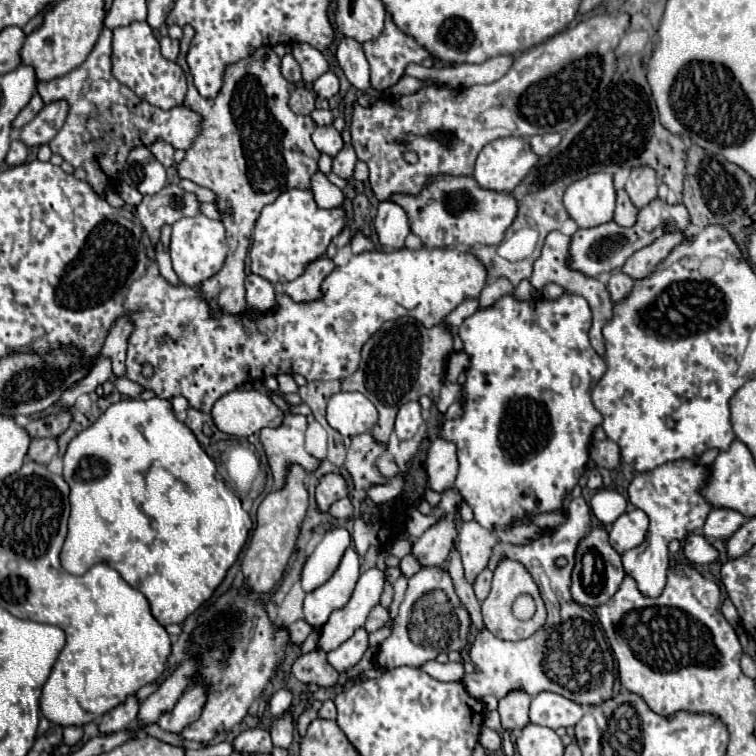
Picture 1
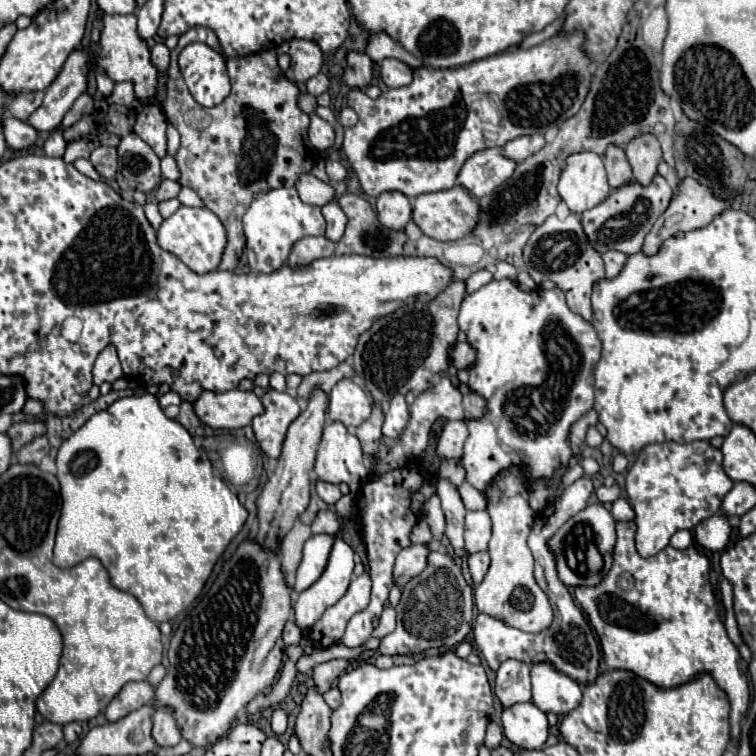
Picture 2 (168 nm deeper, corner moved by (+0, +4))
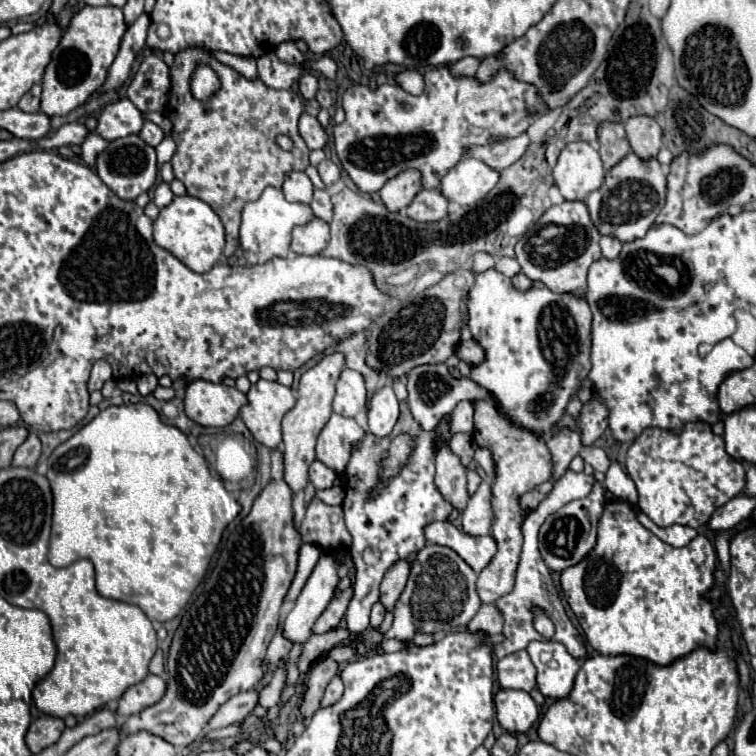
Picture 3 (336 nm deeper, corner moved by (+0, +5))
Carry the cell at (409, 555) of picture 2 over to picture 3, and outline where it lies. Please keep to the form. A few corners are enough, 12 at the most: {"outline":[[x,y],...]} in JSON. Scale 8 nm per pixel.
{"outline":[[407,561],[395,563],[381,581],[385,611],[393,611],[409,575]]}

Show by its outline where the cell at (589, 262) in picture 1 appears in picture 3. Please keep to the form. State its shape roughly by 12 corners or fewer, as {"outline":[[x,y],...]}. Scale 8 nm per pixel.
{"outline":[[629,153],[587,197],[601,235],[643,237],[663,209],[665,173]]}

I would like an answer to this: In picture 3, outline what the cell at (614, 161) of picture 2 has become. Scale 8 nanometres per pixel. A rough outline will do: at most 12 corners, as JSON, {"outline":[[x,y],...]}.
{"outline":[[623,123],[597,127],[599,155],[609,171],[631,151]]}

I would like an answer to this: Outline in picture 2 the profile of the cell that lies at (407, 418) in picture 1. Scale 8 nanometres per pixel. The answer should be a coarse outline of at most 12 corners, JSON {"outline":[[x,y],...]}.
{"outline":[[393,396],[383,436],[399,438],[409,422],[405,396]]}

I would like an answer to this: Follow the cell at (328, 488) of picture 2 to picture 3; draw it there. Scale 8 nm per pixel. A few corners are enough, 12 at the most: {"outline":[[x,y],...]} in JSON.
{"outline":[[313,461],[309,481],[315,489],[327,489],[335,481],[335,471]]}

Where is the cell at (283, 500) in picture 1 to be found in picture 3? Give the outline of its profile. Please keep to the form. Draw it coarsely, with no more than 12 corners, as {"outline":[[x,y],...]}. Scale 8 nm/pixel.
{"outline":[[331,353],[299,381],[283,417],[285,481],[309,483],[315,441],[345,365]]}

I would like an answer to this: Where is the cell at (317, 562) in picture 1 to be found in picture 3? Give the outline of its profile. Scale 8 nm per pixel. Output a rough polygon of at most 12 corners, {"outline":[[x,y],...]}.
{"outline":[[303,543],[299,567],[285,601],[295,601],[315,567],[321,549]]}

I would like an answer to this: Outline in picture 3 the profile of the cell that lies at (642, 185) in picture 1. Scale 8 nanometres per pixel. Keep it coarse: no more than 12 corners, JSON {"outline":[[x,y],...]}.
{"outline":[[649,115],[625,121],[631,149],[641,159],[657,157],[661,127]]}

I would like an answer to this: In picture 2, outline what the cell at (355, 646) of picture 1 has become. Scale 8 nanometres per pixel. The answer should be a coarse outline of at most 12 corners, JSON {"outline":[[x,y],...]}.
{"outline":[[413,466],[361,486],[373,592],[341,638],[363,646],[393,586],[421,506],[433,494]]}

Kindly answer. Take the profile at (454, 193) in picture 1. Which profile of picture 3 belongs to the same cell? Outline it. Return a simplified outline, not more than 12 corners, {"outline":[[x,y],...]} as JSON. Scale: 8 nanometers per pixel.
{"outline":[[423,189],[407,207],[415,221],[443,219],[447,199]]}

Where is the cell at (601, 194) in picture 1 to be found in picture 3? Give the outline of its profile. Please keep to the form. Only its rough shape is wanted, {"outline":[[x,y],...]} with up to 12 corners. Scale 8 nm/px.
{"outline":[[587,141],[567,143],[553,167],[569,201],[603,183],[603,163]]}

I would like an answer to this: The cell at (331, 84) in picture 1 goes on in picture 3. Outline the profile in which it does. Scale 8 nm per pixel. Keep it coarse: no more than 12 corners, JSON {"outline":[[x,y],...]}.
{"outline":[[311,73],[299,79],[303,99],[315,99],[317,79]]}

